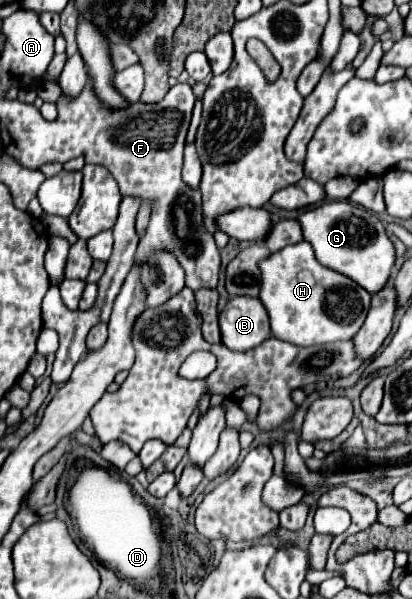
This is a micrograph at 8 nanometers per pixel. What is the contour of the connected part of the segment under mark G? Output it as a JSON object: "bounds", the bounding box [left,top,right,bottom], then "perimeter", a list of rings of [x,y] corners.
{"bounds":[296,200,396,294],"perimeter":[[[332,200],[308,212],[302,212],[296,220],[300,222],[302,236],[306,242],[312,244],[320,264],[350,276],[370,294],[384,288],[386,280],[390,280],[390,270],[394,266],[396,254],[384,230],[384,224],[378,220],[376,214],[366,212],[356,204],[350,204],[348,200]]]}

